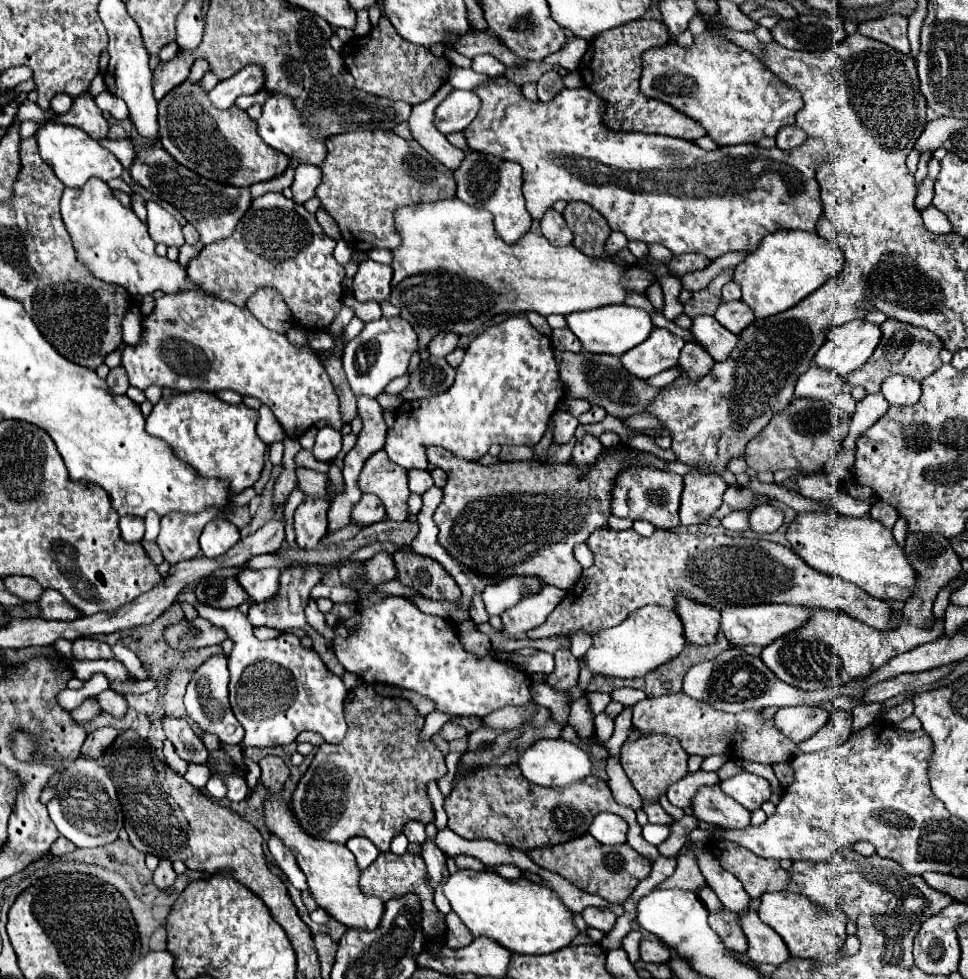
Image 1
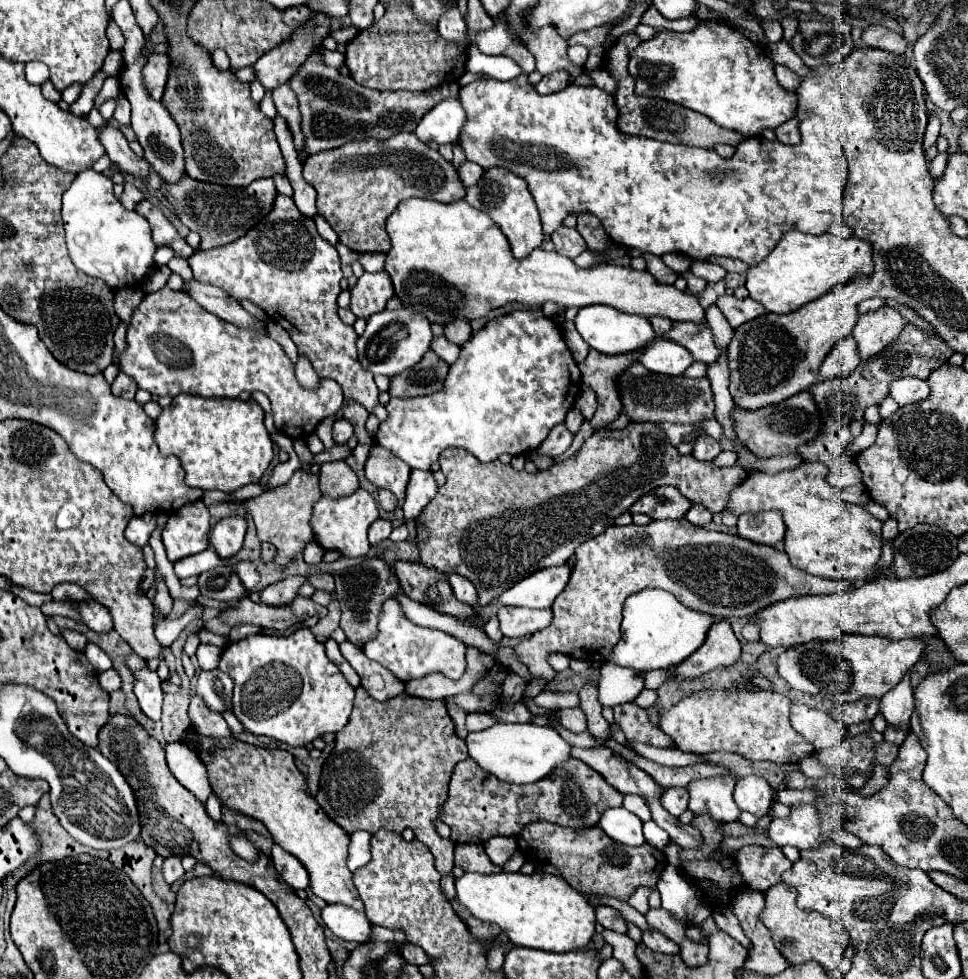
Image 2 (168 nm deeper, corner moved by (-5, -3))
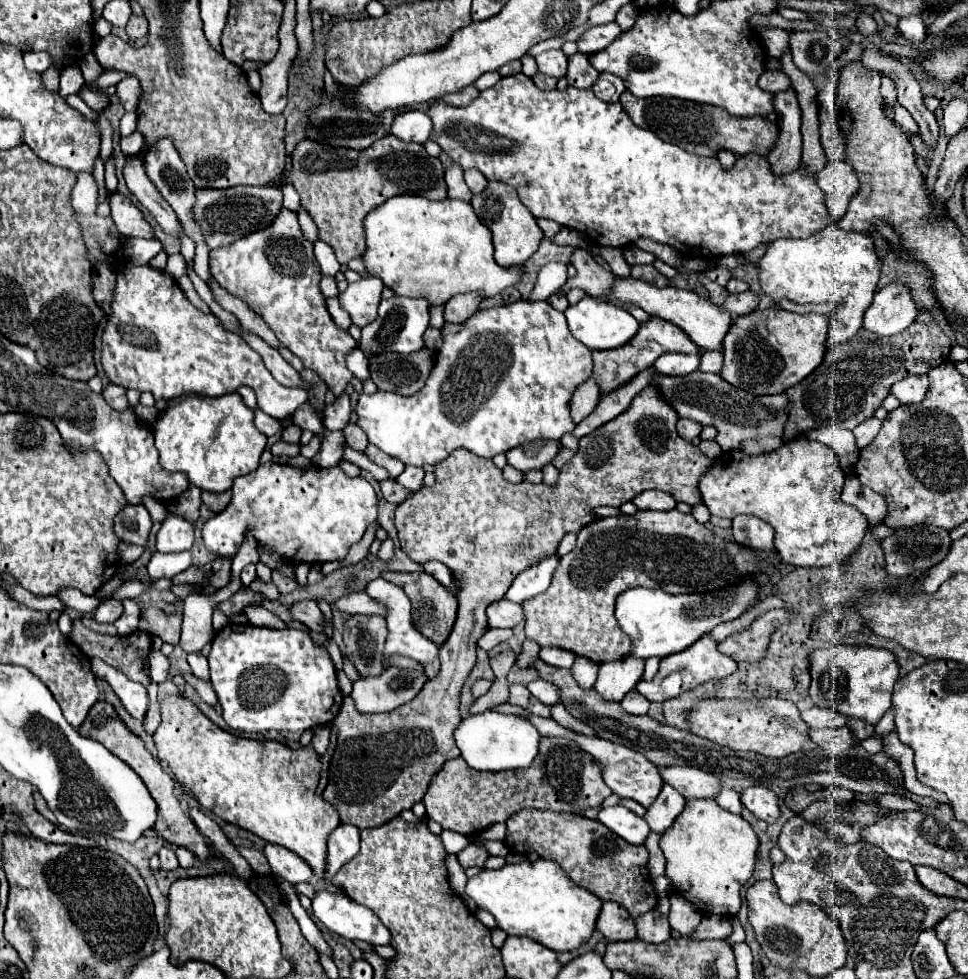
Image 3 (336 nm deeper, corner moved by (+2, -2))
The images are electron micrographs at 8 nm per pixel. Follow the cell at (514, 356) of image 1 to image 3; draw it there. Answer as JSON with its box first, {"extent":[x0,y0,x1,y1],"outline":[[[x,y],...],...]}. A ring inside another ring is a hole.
{"extent":[358,301,592,467],"outline":[[[518,301],[478,311],[462,325],[444,323],[442,337],[444,347],[436,353],[430,377],[418,393],[402,397],[376,391],[374,395],[362,393],[358,399],[358,425],[368,441],[386,455],[414,467],[436,465],[460,447],[478,457],[492,459],[526,441],[560,439],[574,429],[568,403],[574,389],[592,375],[592,353],[572,337],[564,315],[548,301]]]}

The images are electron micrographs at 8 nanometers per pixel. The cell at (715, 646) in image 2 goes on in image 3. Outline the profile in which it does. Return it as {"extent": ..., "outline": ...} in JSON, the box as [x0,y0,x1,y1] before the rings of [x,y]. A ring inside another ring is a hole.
{"extent":[638,635,736,701],"outline":[[[704,635],[702,639],[698,639],[694,645],[690,645],[686,651],[682,653],[676,653],[676,655],[670,655],[670,657],[664,657],[660,661],[660,671],[658,675],[654,677],[654,681],[646,683],[646,681],[640,681],[638,683],[638,693],[642,693],[648,701],[666,701],[666,699],[672,699],[688,689],[694,689],[696,685],[704,683],[704,681],[710,681],[710,679],[720,679],[720,677],[728,677],[730,673],[736,671],[736,661],[724,653],[718,651],[718,641],[714,641],[712,635]]]}

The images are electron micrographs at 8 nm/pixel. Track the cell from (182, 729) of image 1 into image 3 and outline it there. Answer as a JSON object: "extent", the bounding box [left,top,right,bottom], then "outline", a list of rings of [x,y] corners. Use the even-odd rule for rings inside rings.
{"extent":[92,659,148,721],"outline":[[[92,659],[92,671],[94,671],[96,677],[106,679],[112,685],[112,689],[116,691],[116,695],[122,701],[122,705],[128,709],[128,713],[132,717],[136,717],[140,721],[146,717],[146,711],[148,711],[146,685],[130,681],[126,675],[122,675],[114,667],[106,665],[102,659]]]}

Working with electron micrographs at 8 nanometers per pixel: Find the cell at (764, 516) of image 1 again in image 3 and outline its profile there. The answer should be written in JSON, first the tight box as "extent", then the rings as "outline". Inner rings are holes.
{"extent":[732,515,774,551],"outline":[[[738,515],[732,519],[732,533],[734,541],[740,545],[748,545],[752,549],[760,551],[770,551],[772,541],[774,541],[774,529],[752,515]]]}

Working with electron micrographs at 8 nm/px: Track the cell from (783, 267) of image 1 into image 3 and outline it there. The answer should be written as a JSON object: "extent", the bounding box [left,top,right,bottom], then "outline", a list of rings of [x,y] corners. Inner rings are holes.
{"extent":[758,225,880,345],"outline":[[[828,225],[824,231],[810,235],[808,239],[778,239],[768,245],[764,257],[758,261],[758,281],[762,291],[774,301],[780,303],[788,299],[792,303],[838,303],[838,309],[830,317],[830,345],[848,343],[860,329],[864,311],[870,307],[876,283],[880,279],[880,259],[874,251],[874,239],[856,231],[844,231],[838,225]]]}

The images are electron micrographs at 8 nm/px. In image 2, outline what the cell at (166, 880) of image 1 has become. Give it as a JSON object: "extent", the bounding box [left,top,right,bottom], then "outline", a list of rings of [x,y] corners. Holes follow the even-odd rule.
{"extent":[163,856,185,884],"outline":[[[169,856],[169,858],[165,858],[163,876],[165,876],[165,882],[167,882],[167,884],[173,884],[173,882],[179,880],[183,874],[185,874],[185,870],[183,870],[183,866],[181,866],[181,858],[179,858],[179,856]]]}

